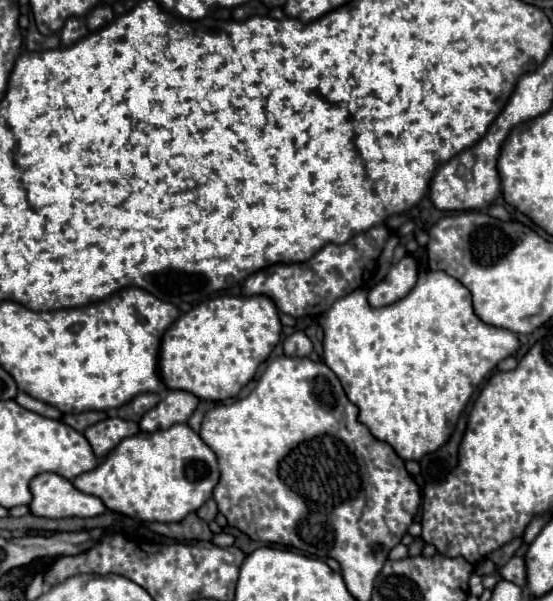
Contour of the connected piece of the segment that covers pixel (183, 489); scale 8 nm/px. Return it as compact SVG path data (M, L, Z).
M173 424L167 430L137 432L121 440L97 468L79 474L73 486L97 496L109 510L145 522L179 522L195 512L213 492L219 480L213 450L187 424Z

